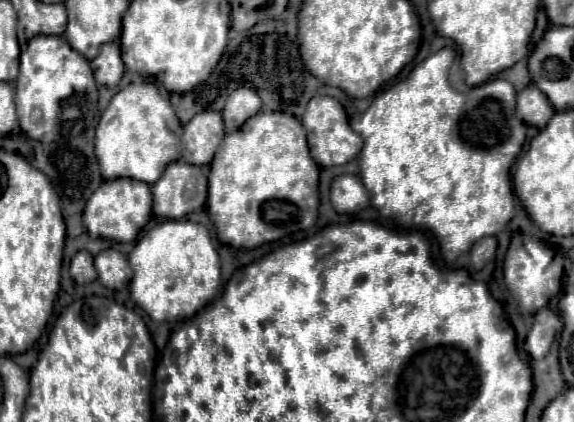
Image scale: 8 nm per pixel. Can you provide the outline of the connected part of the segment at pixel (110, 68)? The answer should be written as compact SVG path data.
M104 44L100 48L100 54L90 60L94 78L98 84L104 86L116 86L124 74L124 62L120 58L120 46L118 44Z

